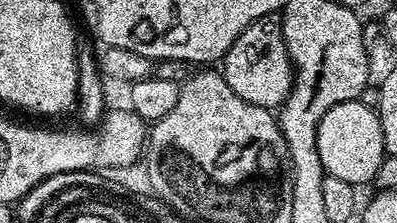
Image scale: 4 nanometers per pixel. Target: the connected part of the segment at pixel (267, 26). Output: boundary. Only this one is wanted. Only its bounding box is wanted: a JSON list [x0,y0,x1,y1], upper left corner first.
[220,17,294,108]

